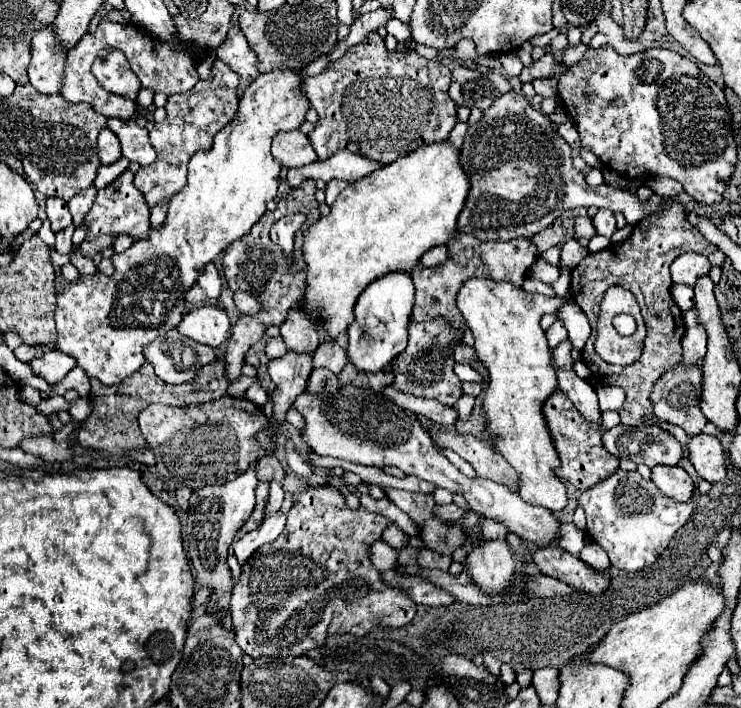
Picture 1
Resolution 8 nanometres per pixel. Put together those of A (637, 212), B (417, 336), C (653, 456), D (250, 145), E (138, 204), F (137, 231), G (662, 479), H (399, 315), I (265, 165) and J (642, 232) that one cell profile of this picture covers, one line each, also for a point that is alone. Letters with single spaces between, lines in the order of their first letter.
A
B
C
D I
E F
G
H
J

